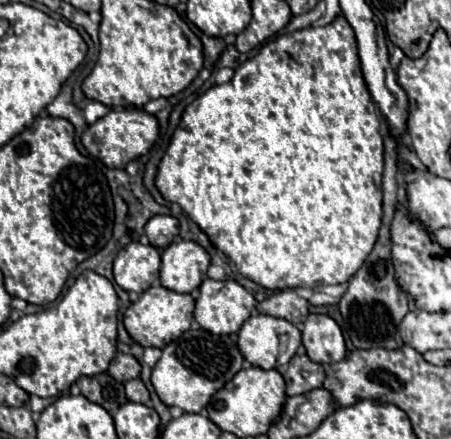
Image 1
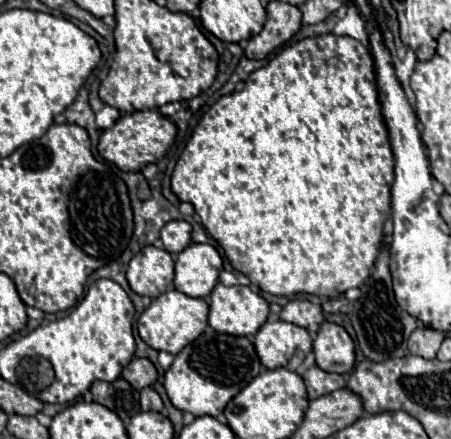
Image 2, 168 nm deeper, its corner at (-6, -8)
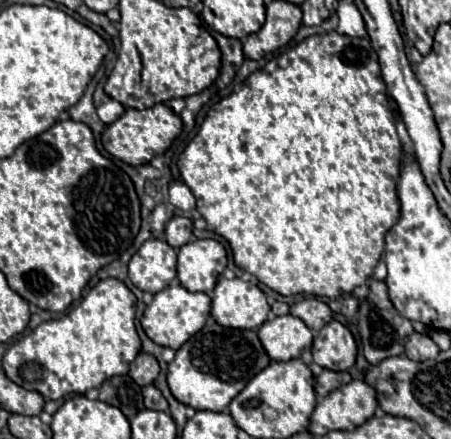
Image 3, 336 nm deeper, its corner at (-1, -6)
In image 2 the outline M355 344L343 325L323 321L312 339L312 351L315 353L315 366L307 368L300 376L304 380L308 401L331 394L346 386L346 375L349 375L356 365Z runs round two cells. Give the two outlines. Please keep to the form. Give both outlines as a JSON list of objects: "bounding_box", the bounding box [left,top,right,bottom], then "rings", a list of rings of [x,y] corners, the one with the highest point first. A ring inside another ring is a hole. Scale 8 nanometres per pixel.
[{"bounding_box":[312,321,356,375],"rings":[[[323,321],[312,339],[316,366],[325,372],[349,375],[356,365],[355,346],[343,325]]]},{"bounding_box":[300,366,346,401],"rings":[[[311,366],[300,375],[305,384],[308,401],[331,394],[346,386],[346,377],[342,374],[325,372],[318,366]]]}]

